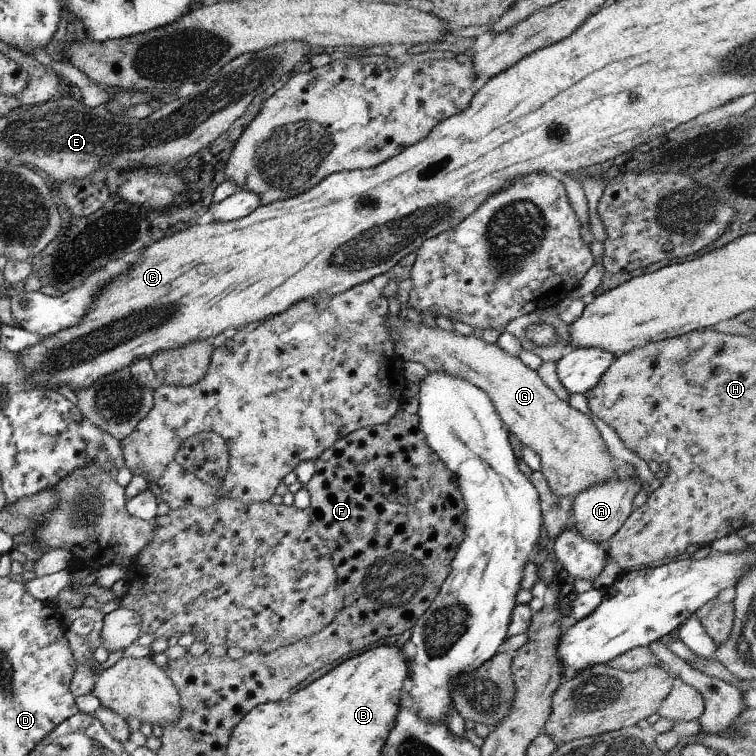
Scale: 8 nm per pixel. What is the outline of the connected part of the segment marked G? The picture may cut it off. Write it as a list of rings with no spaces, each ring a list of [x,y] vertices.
[[[402,312],[396,316],[387,315],[387,330],[398,358],[402,357],[403,361],[419,362],[431,372],[457,376],[485,392],[509,434],[513,434],[523,446],[527,446],[539,456],[540,472],[554,496],[573,498],[591,486],[607,484],[616,476],[615,470],[619,462],[609,455],[591,418],[571,407],[568,402],[557,398],[541,381],[537,372],[526,367],[519,358],[507,354],[496,344],[487,344],[481,338],[475,338],[474,335],[461,336],[456,331],[431,328],[423,323],[413,324]]]

